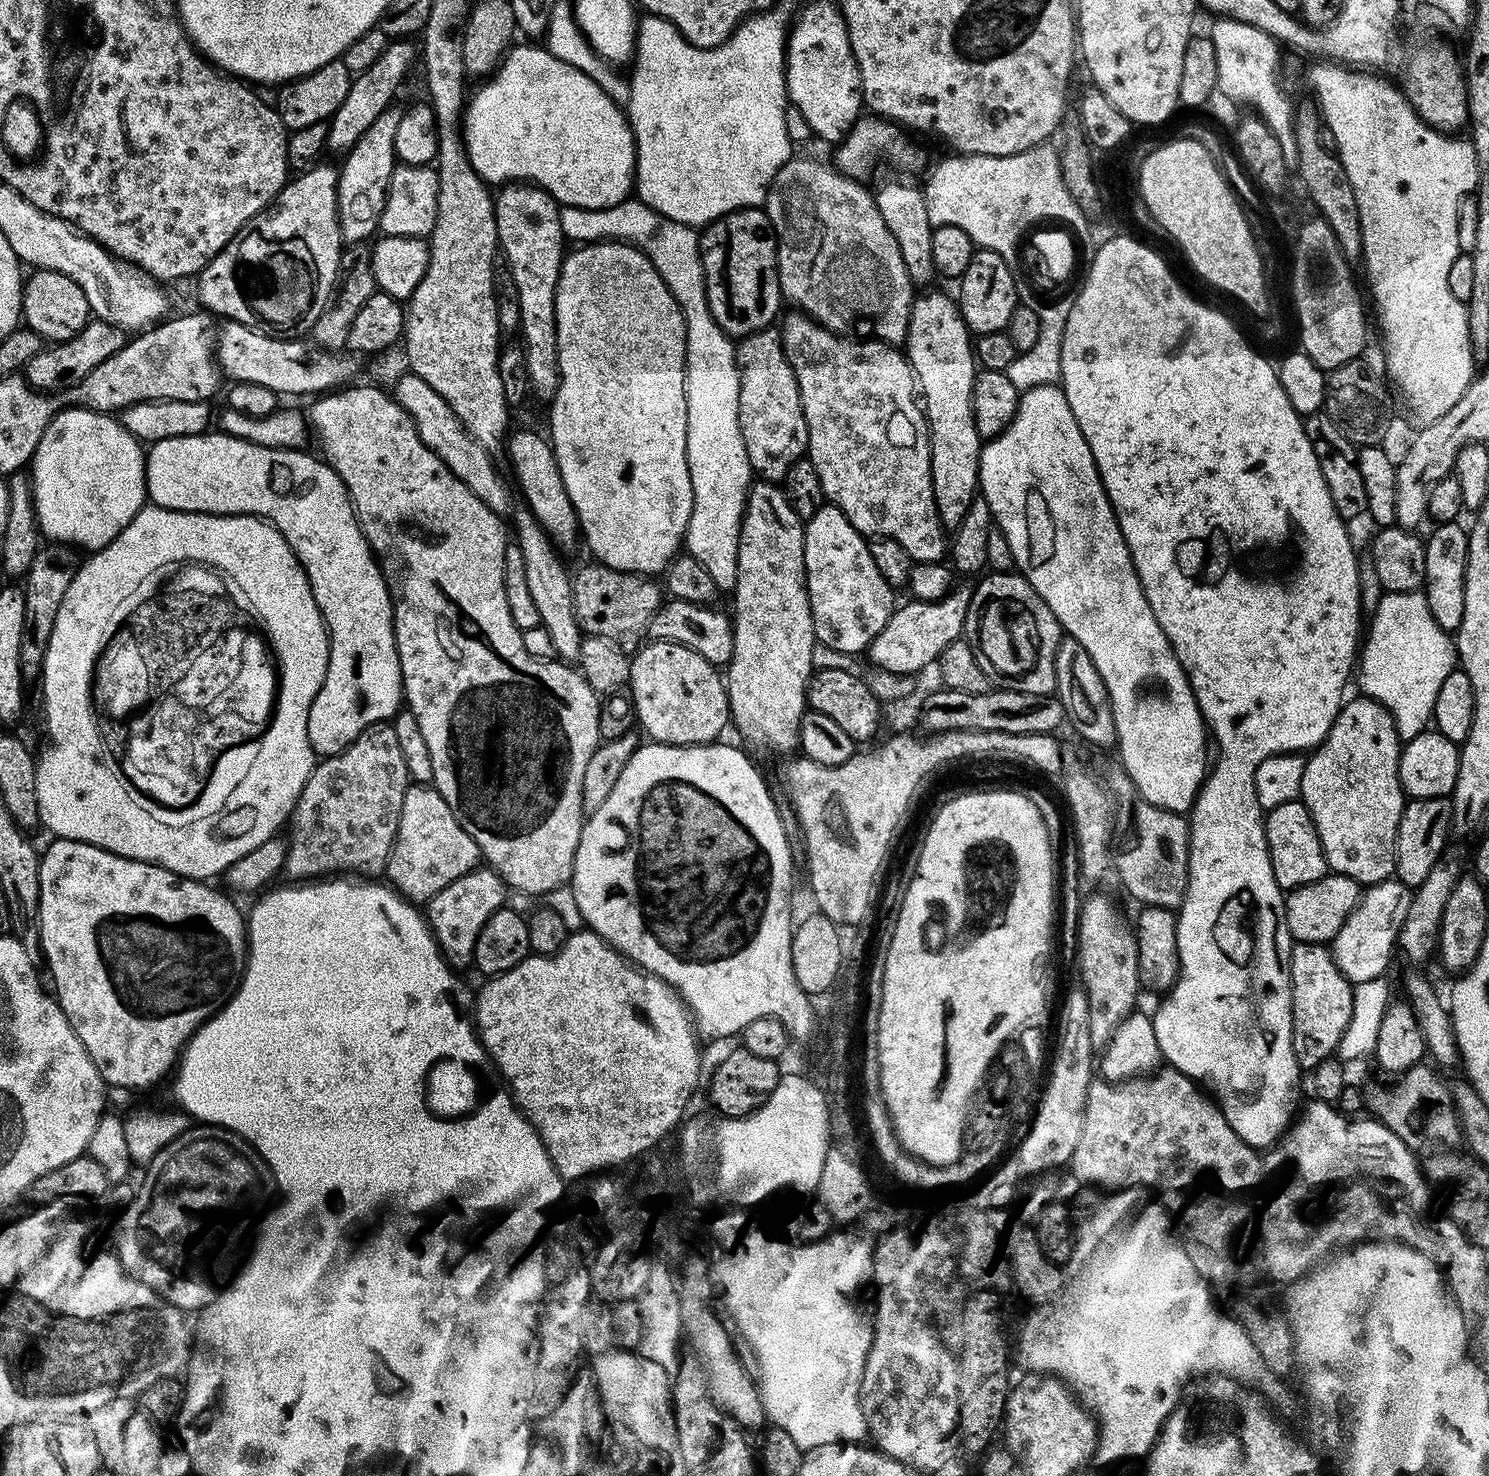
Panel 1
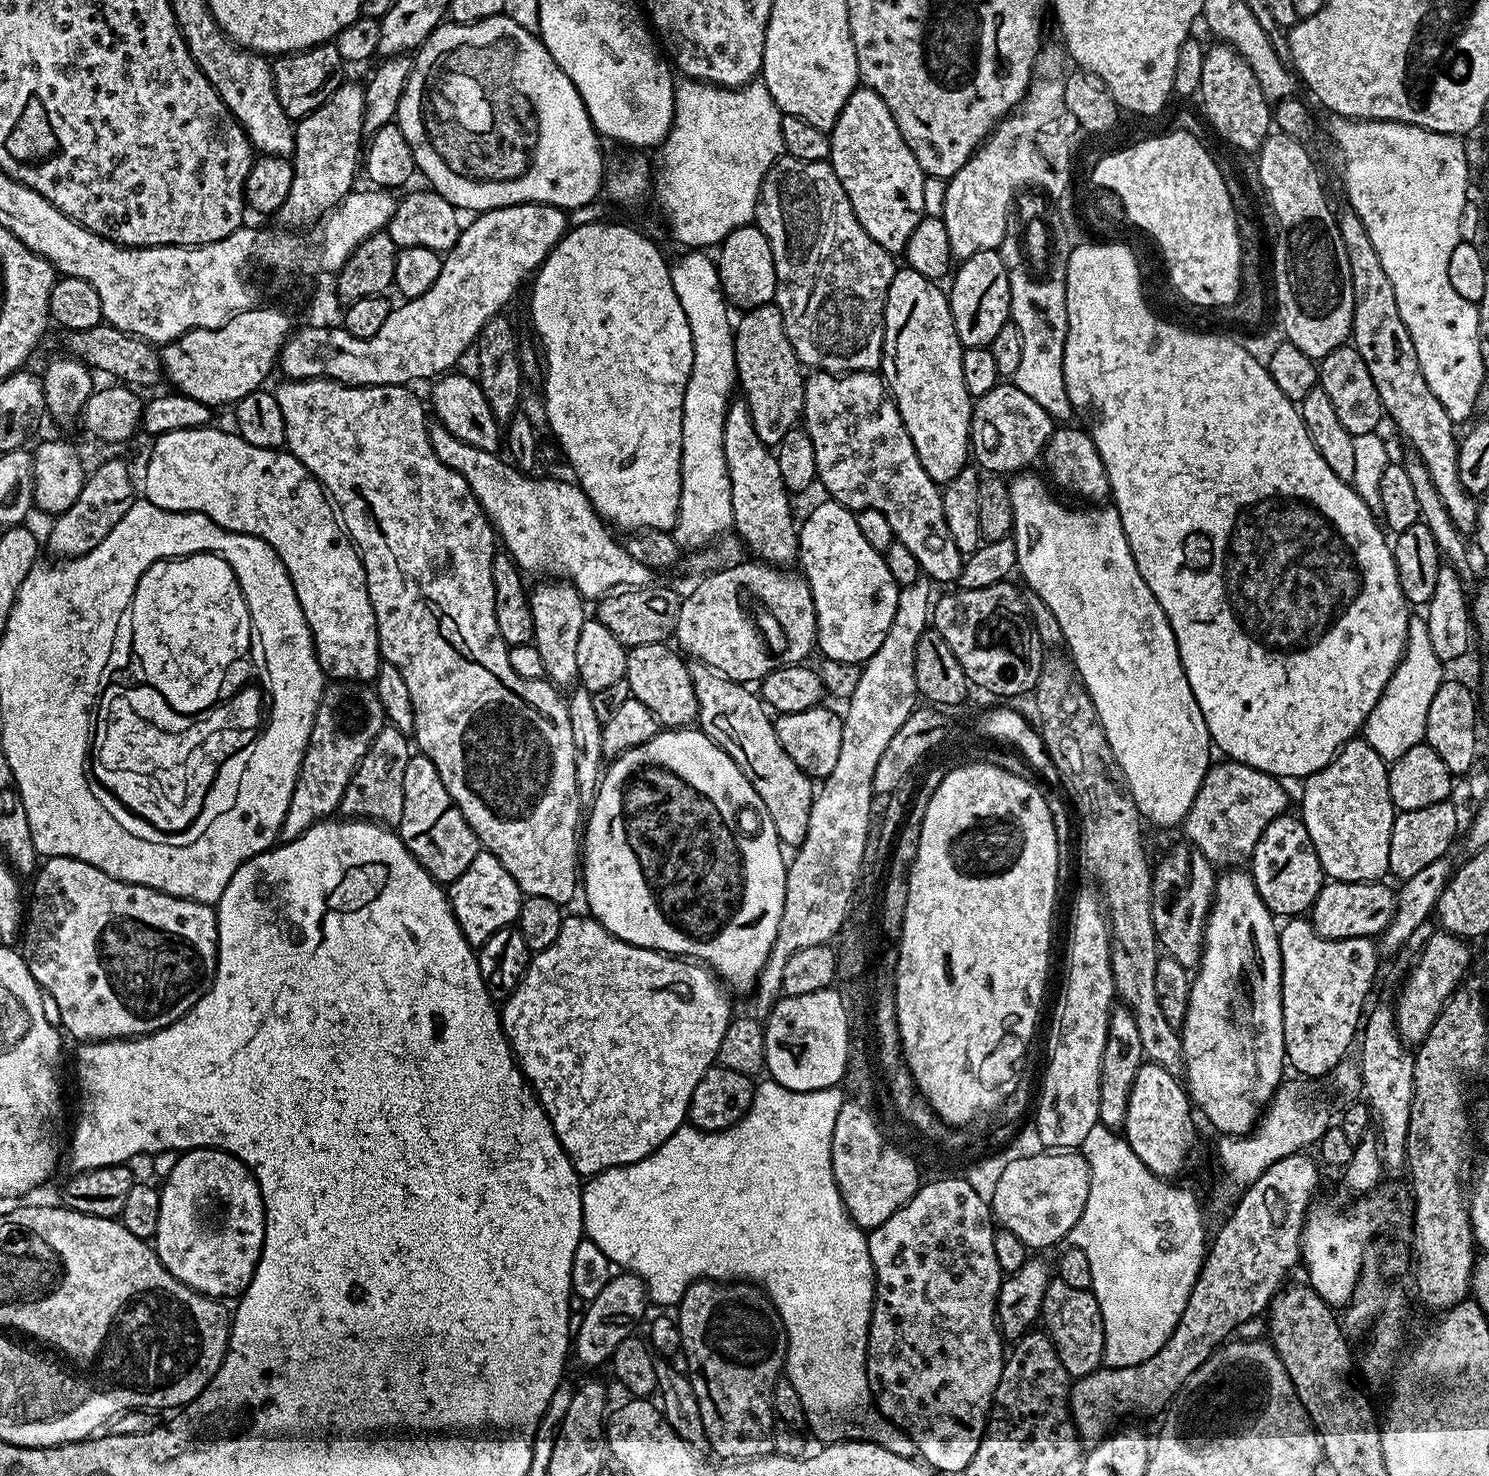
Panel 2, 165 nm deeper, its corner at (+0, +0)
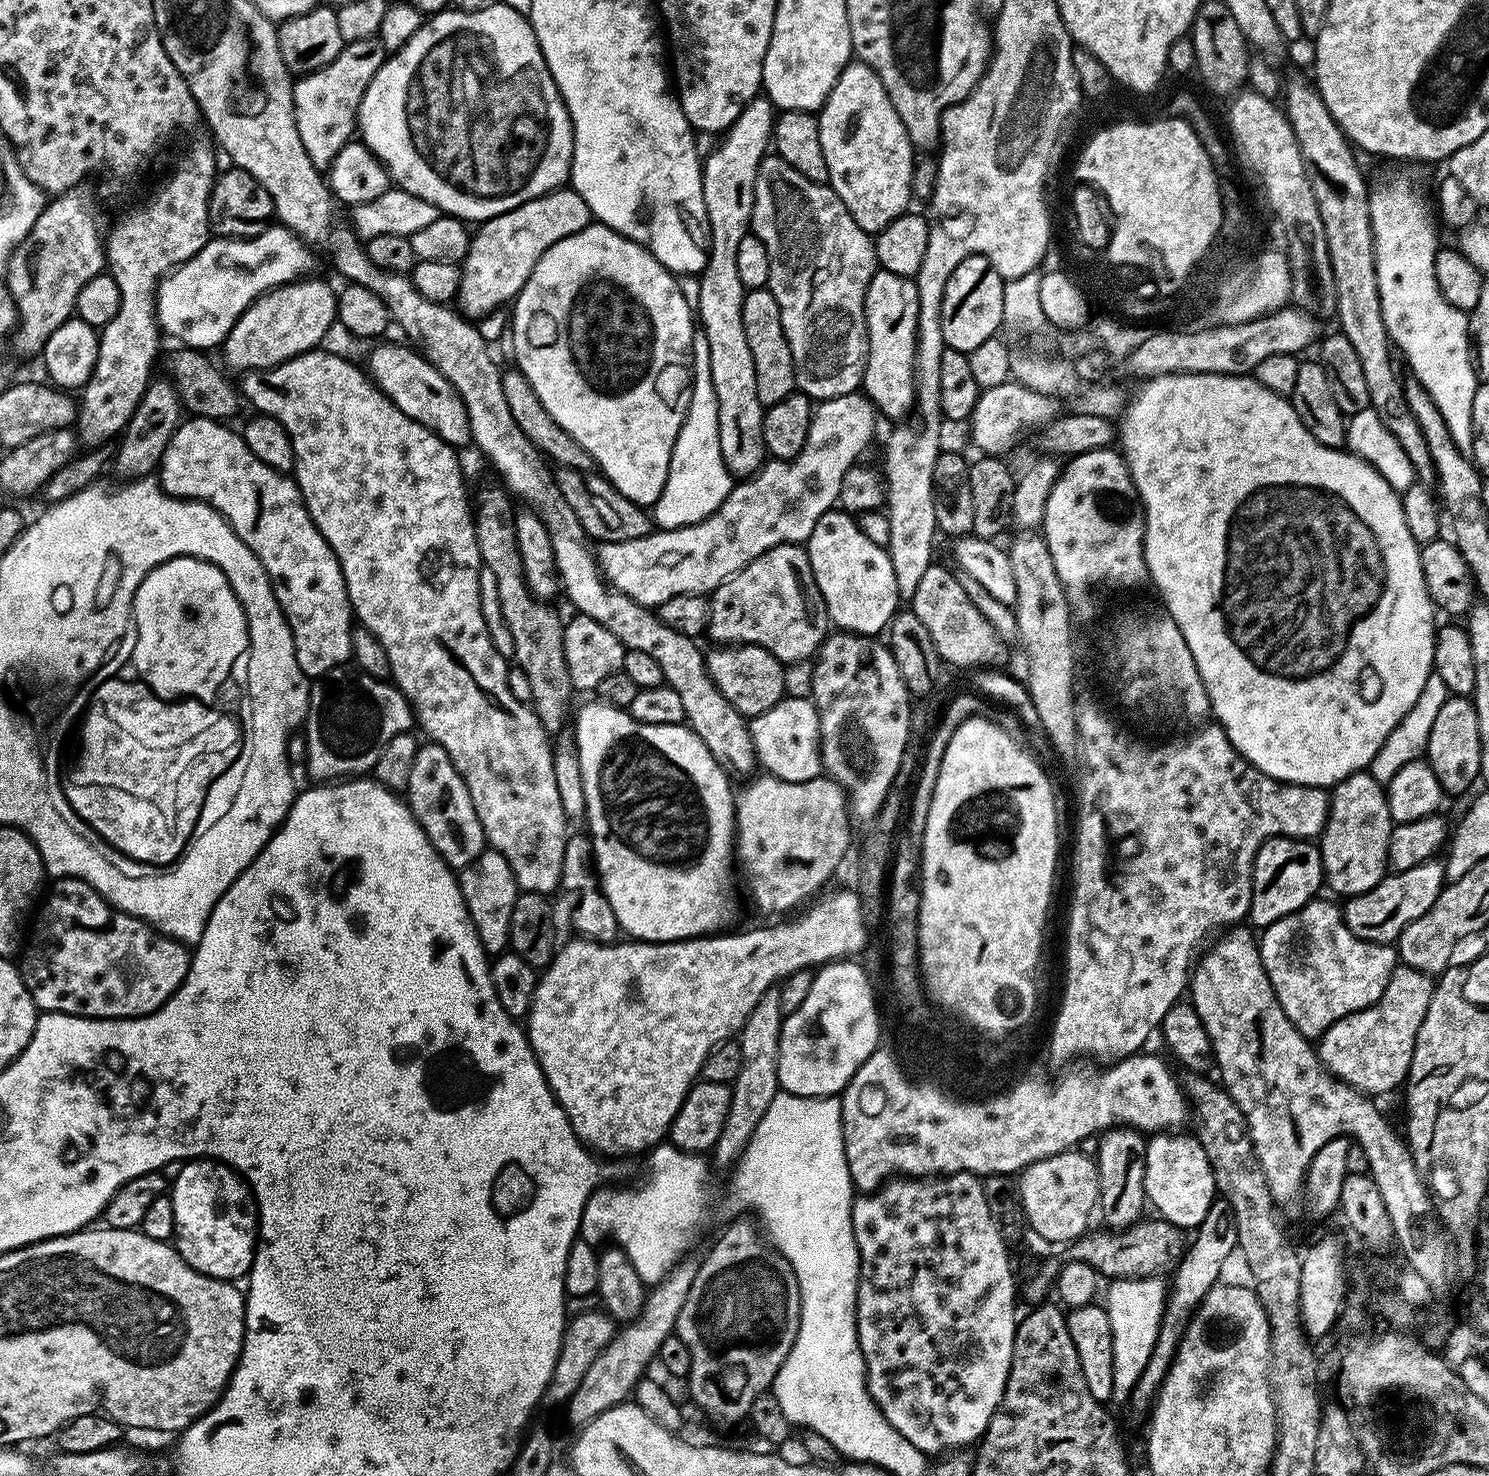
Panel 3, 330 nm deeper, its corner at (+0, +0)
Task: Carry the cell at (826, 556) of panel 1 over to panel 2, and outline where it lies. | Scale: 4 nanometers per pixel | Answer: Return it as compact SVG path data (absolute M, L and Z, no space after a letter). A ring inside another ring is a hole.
M824 498L824 501L805 518L804 524L798 528L798 564L801 564L802 575L808 581L810 590L812 591L812 601L814 602L814 610L816 611L816 644L821 657L837 660L838 662L850 662L851 664L863 665L878 650L878 646L882 646L882 638L886 638L886 630L890 630L890 621L894 618L894 606L898 606L898 594L900 588L894 582L894 578L890 574L890 570L886 570L886 562L883 555L878 550L874 550L874 546L870 546L870 542L866 542L866 538L862 538L862 530L858 530L858 522L856 521L856 513L851 508L844 508L838 501L831 498Z

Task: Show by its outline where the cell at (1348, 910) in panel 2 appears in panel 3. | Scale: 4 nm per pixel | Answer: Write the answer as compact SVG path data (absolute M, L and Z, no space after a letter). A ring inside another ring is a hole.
M1440 858L1427 860L1410 870L1393 871L1385 875L1384 879L1378 882L1378 886L1357 896L1347 897L1343 901L1342 911L1346 926L1350 934L1354 934L1360 940L1391 945L1399 941L1402 930L1406 930L1410 922L1422 918L1422 914L1426 914L1426 910L1434 906L1445 883L1444 860Z

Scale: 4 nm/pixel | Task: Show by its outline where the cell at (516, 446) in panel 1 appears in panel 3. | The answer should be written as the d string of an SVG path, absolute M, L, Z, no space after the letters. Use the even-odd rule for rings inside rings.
M380 344L368 356L366 372L373 384L384 395L389 396L410 418L414 418L422 426L442 437L447 444L461 446L468 444L472 438L470 418L466 414L466 406L462 398L442 378L442 374L428 360L420 355L415 347L403 348L400 344Z

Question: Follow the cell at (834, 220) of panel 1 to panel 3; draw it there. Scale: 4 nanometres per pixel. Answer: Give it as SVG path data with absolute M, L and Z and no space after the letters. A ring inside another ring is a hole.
M775 154L765 155L760 162L760 169L756 172L756 193L754 194L754 210L752 211L751 231L760 239L762 246L766 246L766 254L770 254L770 278L767 288L772 291L778 302L778 310L782 314L782 330L786 334L786 342L790 342L790 354L794 358L796 367L796 386L805 396L811 396L813 401L833 400L839 396L845 396L857 391L864 382L864 367L868 361L868 315L864 309L866 302L866 290L878 271L876 263L876 245L873 237L854 222L850 210L838 198L838 194L828 184L815 184L810 182L794 166L790 166L785 160Z

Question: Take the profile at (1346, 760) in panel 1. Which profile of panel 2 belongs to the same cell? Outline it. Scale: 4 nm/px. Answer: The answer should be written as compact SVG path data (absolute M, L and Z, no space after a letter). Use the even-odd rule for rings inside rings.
M1353 738L1341 746L1325 768L1303 781L1304 797L1300 800L1299 815L1310 834L1310 842L1314 842L1325 877L1346 882L1376 882L1383 877L1380 875L1388 872L1390 834L1397 813L1397 809L1392 807L1388 789L1388 769L1389 765L1380 757L1378 750L1374 750L1374 746L1367 744L1363 738Z

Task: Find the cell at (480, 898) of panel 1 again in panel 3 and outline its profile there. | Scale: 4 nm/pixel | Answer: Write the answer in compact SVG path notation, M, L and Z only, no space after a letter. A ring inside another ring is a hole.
M485 850L473 864L459 869L458 879L474 930L485 952L489 957L495 958L509 947L510 910L514 910L514 902L518 895L514 874L500 852Z

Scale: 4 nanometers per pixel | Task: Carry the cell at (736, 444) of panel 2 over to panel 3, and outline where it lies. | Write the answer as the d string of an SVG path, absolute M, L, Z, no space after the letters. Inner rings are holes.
M767 98L751 100L721 139L725 140L709 156L703 157L700 178L700 199L706 206L708 219L708 261L698 276L701 289L698 306L694 312L698 317L699 327L706 334L706 342L710 342L710 382L714 382L714 394L718 398L718 442L722 458L728 471L736 478L753 476L766 463L762 442L762 422L766 409L762 402L758 402L754 357L750 355L750 346L746 343L746 329L742 327L742 302L746 289L742 278L738 278L738 246L742 238L750 235L756 193L756 172L760 169L761 160L769 151L773 123L772 101Z

